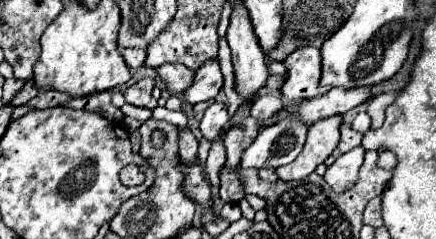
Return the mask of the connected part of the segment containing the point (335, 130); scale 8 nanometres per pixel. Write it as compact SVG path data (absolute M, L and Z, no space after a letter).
M329 117L313 123L307 131L307 143L303 151L297 155L295 161L289 165L279 167L277 179L279 181L303 181L307 175L315 171L317 165L321 165L337 147L339 143L339 125L341 117Z

